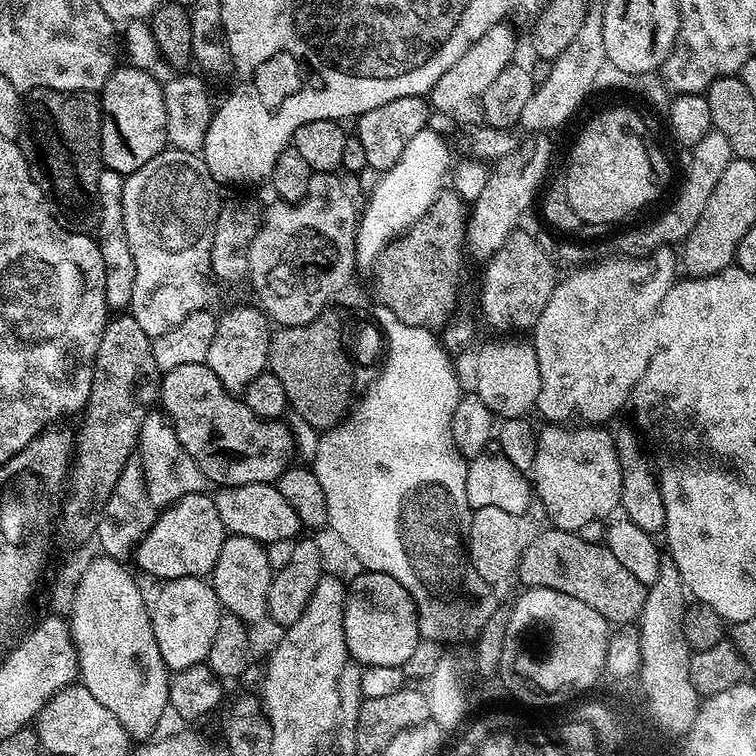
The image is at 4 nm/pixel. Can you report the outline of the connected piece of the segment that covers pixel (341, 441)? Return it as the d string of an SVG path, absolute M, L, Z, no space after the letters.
M392 312L384 317L384 328L386 338L396 343L393 349L388 350L392 357L400 362L397 365L396 373L389 374L384 380L373 379L369 383L369 388L365 390L364 397L361 400L359 397L355 401L354 407L345 415L344 419L321 435L324 437L316 444L316 461L311 461L310 467L318 478L318 486L322 486L322 494L326 494L330 528L336 531L337 538L356 555L356 560L361 564L359 566L361 569L390 574L390 578L397 580L408 591L416 602L416 617L420 623L421 637L425 640L439 642L447 642L446 640L468 642L479 635L483 627L486 626L487 620L498 612L498 606L496 606L495 598L492 597L493 585L480 580L469 560L461 529L460 532L456 529L456 515L459 514L460 507L463 509L468 503L466 498L468 460L456 448L451 432L451 418L454 417L455 408L458 406L462 395L460 380L456 377L456 372L452 369L451 362L448 361L450 359L449 353L441 347L437 337L429 329L416 328L413 324L403 324Z

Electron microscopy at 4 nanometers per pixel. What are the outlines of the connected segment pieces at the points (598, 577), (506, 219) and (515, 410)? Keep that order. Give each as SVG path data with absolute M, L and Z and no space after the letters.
M551 526L530 538L524 547L518 578L525 587L558 590L586 603L606 617L610 624L621 626L637 621L648 597L647 585L635 578L615 558L607 545L586 542L579 533Z
M534 134L527 138L528 140L522 140L510 154L506 154L502 159L495 161L489 171L486 184L480 186L476 192L475 198L477 198L474 206L471 205L469 220L465 225L465 249L471 257L473 255L476 258L481 258L481 260L487 260L493 256L501 248L509 234L519 225L517 223L527 212L532 202L534 204L537 199L538 194L537 192L535 194L535 190L543 185L542 180L550 164L552 144L549 138L551 137L546 134Z
M500 338L486 343L474 362L474 392L489 410L501 419L523 417L535 405L541 389L536 351L531 343Z

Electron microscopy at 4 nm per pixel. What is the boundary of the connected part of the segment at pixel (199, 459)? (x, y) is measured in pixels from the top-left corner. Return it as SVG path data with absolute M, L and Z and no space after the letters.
M207 363L165 371L158 380L158 404L205 481L213 480L216 486L270 484L293 463L291 430L280 420L263 420L252 413L243 399L224 389Z

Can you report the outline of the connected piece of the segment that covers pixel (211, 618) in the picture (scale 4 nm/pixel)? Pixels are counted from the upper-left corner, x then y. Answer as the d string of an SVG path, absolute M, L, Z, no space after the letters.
M203 577L165 581L154 602L150 604L151 626L160 654L167 667L174 672L203 663L209 654L220 626L222 609L216 591Z

